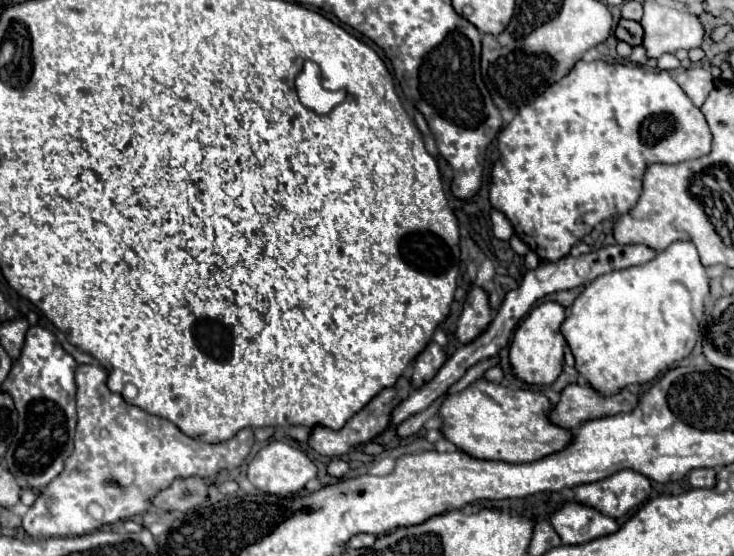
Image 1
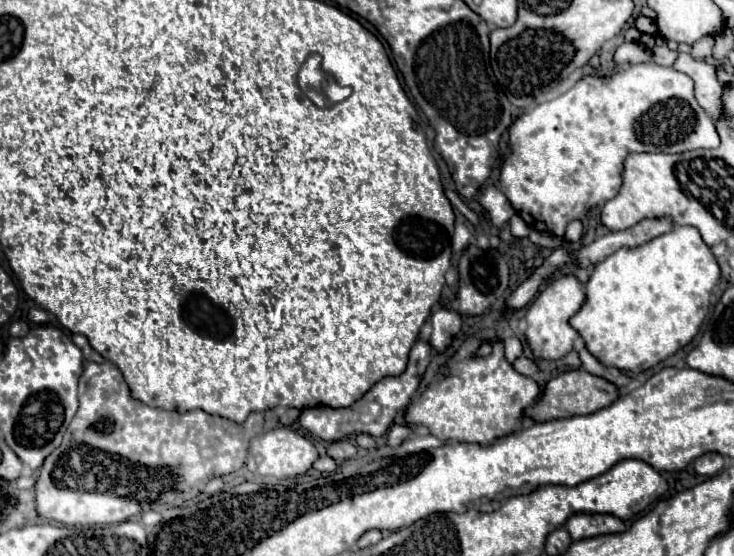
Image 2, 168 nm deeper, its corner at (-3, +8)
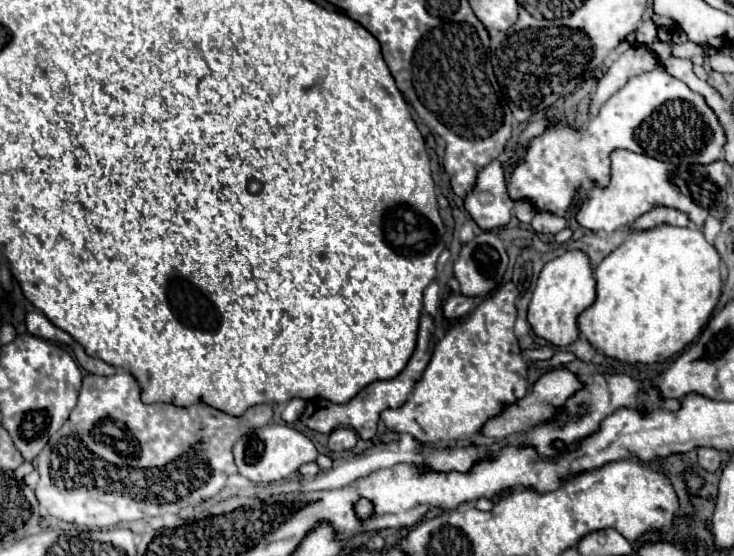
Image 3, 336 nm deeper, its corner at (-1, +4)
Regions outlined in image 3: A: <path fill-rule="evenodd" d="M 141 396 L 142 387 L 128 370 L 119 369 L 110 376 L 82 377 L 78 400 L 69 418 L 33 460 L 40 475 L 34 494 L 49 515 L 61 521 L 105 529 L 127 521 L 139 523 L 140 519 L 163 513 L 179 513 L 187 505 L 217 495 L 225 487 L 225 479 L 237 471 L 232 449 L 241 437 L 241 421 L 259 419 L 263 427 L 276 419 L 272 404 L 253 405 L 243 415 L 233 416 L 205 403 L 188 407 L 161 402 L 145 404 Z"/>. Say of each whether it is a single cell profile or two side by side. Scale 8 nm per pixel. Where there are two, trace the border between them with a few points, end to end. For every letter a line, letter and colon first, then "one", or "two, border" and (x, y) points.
A: one

